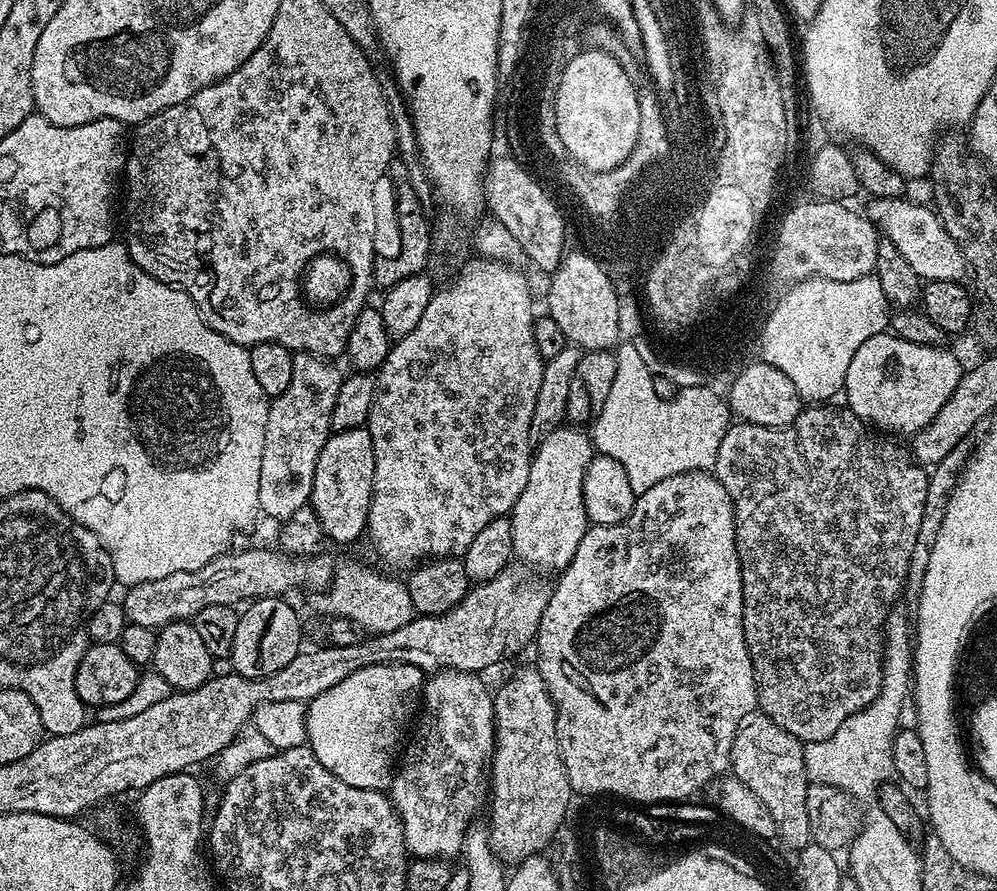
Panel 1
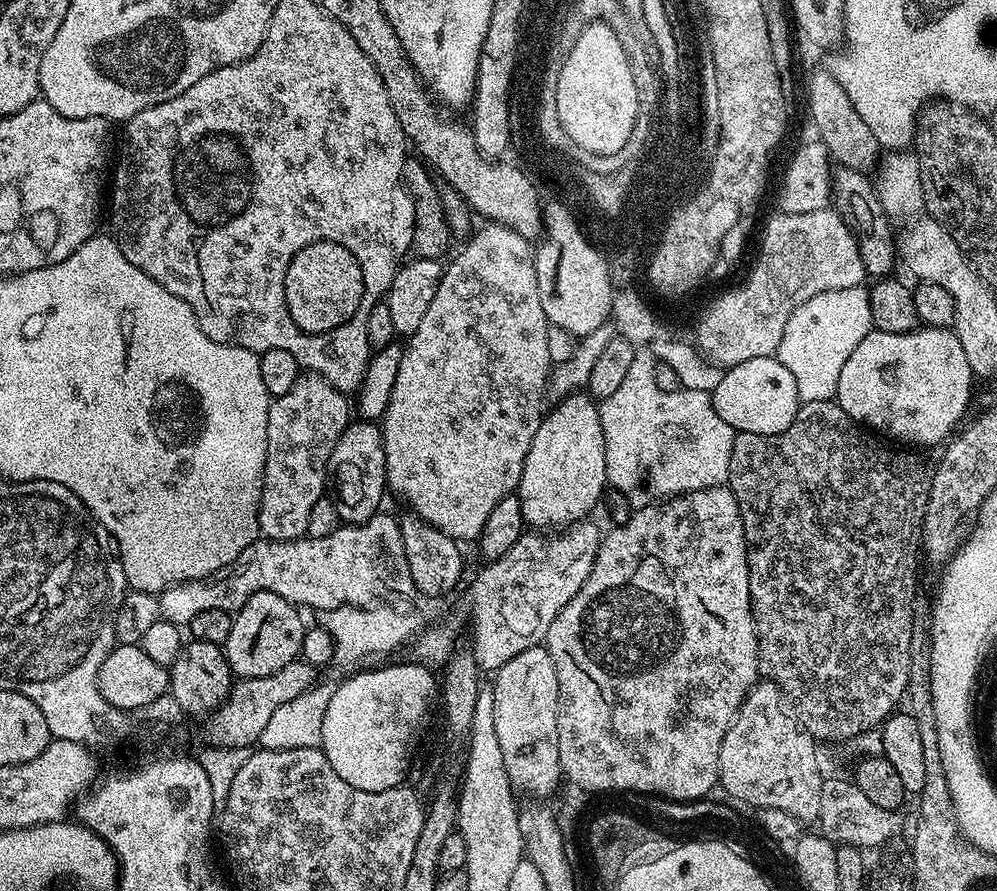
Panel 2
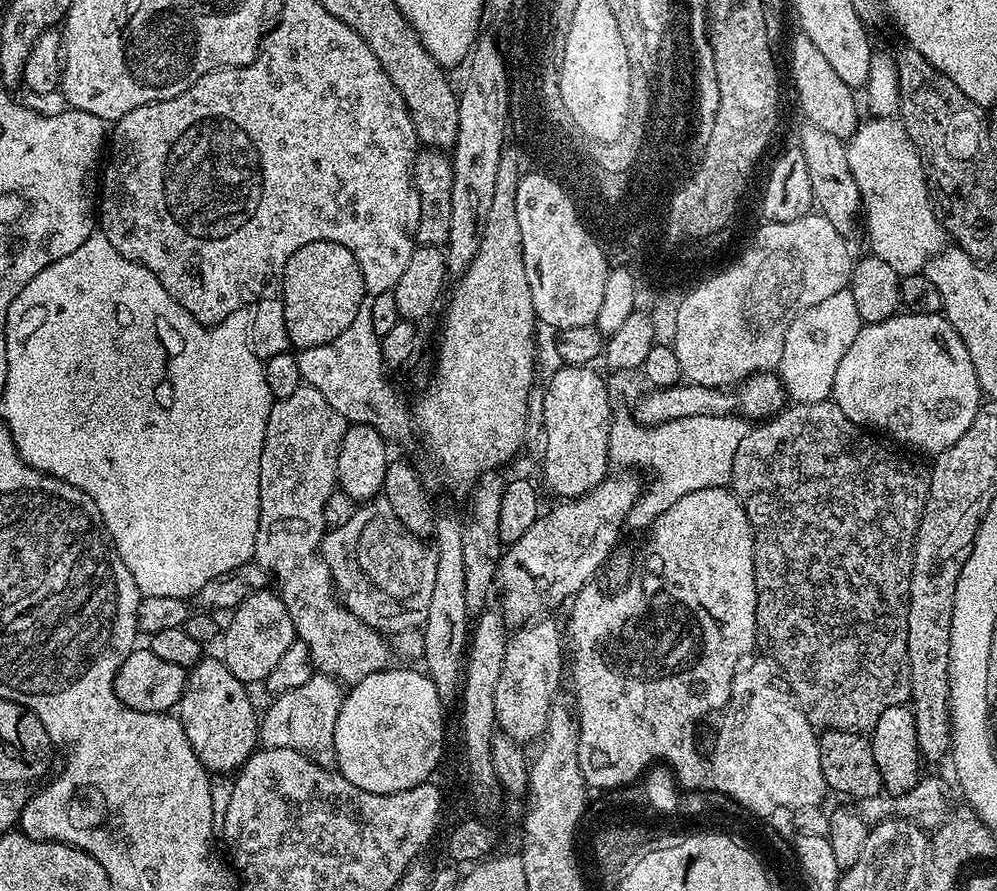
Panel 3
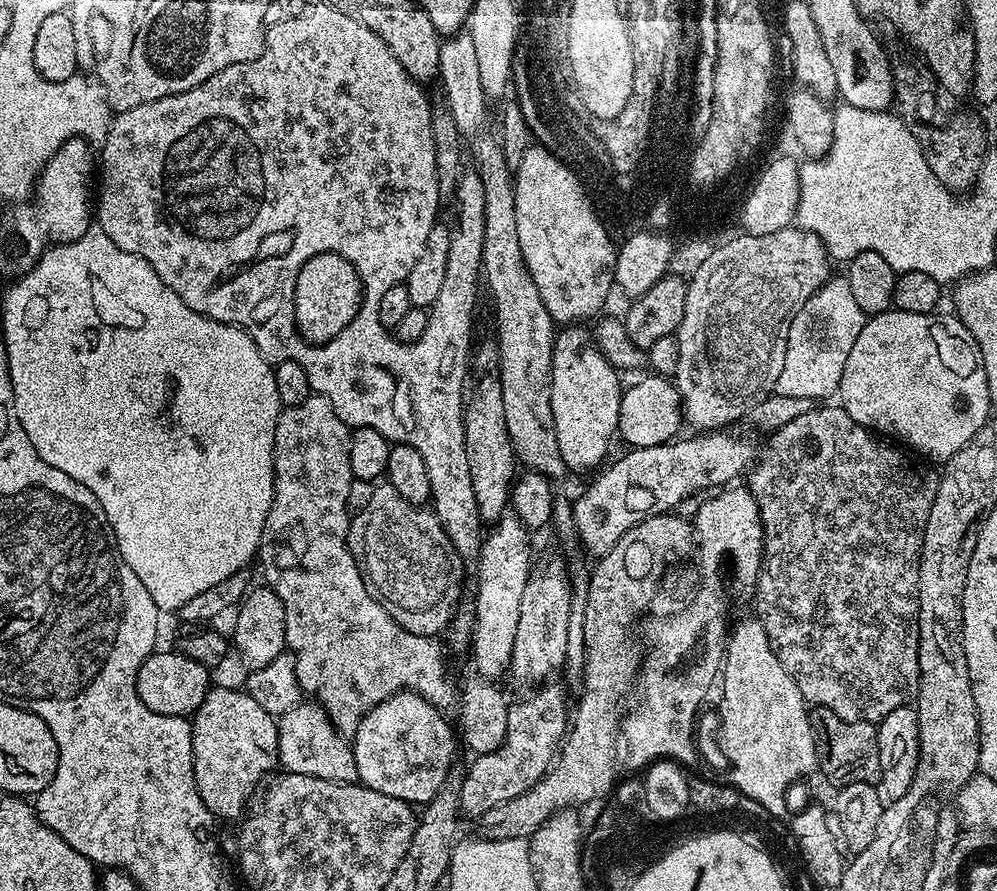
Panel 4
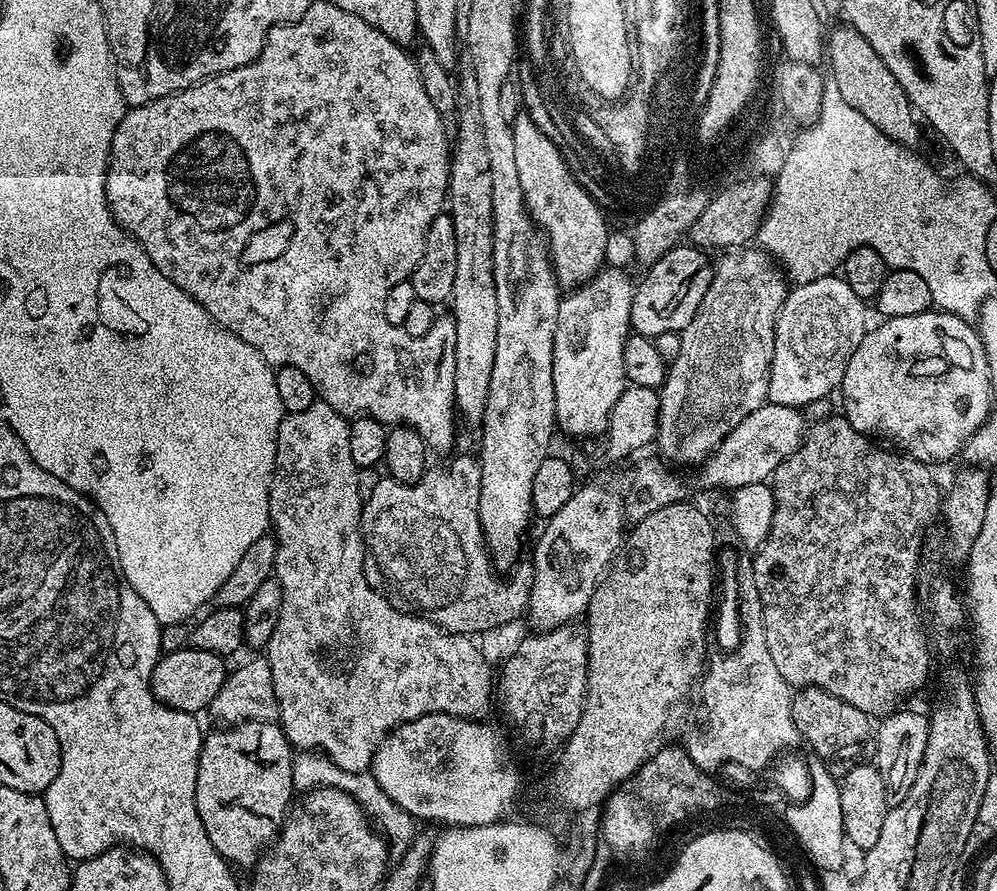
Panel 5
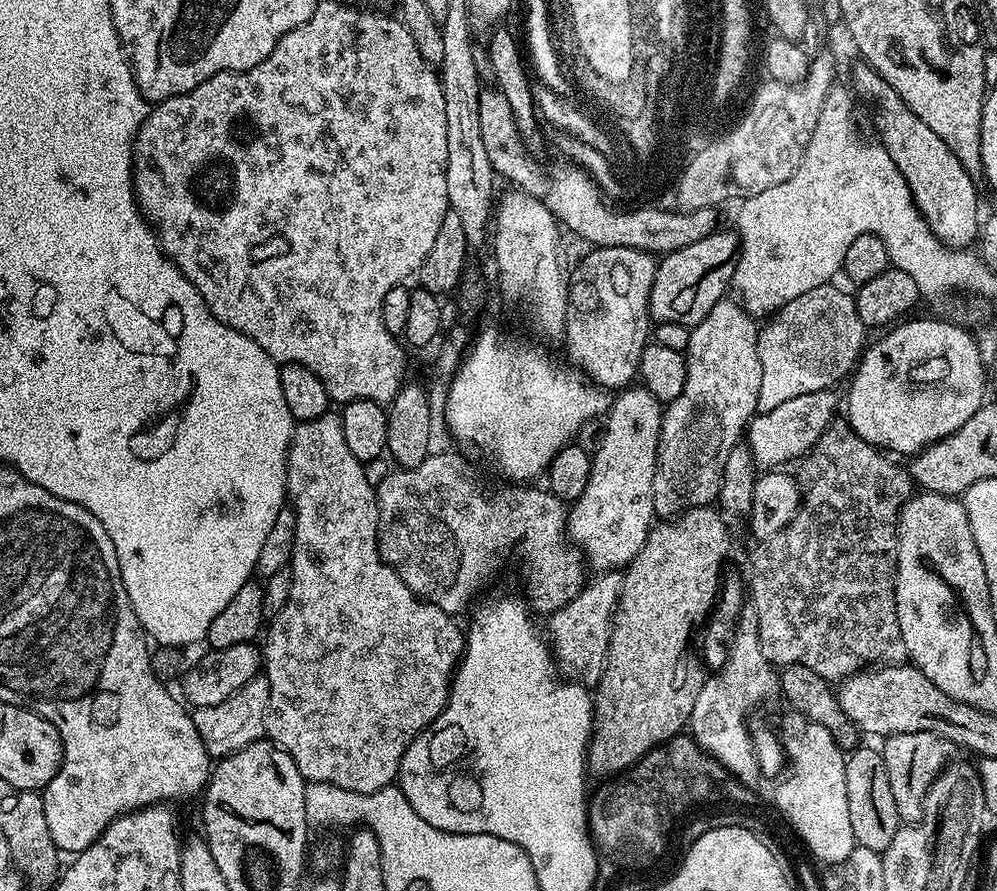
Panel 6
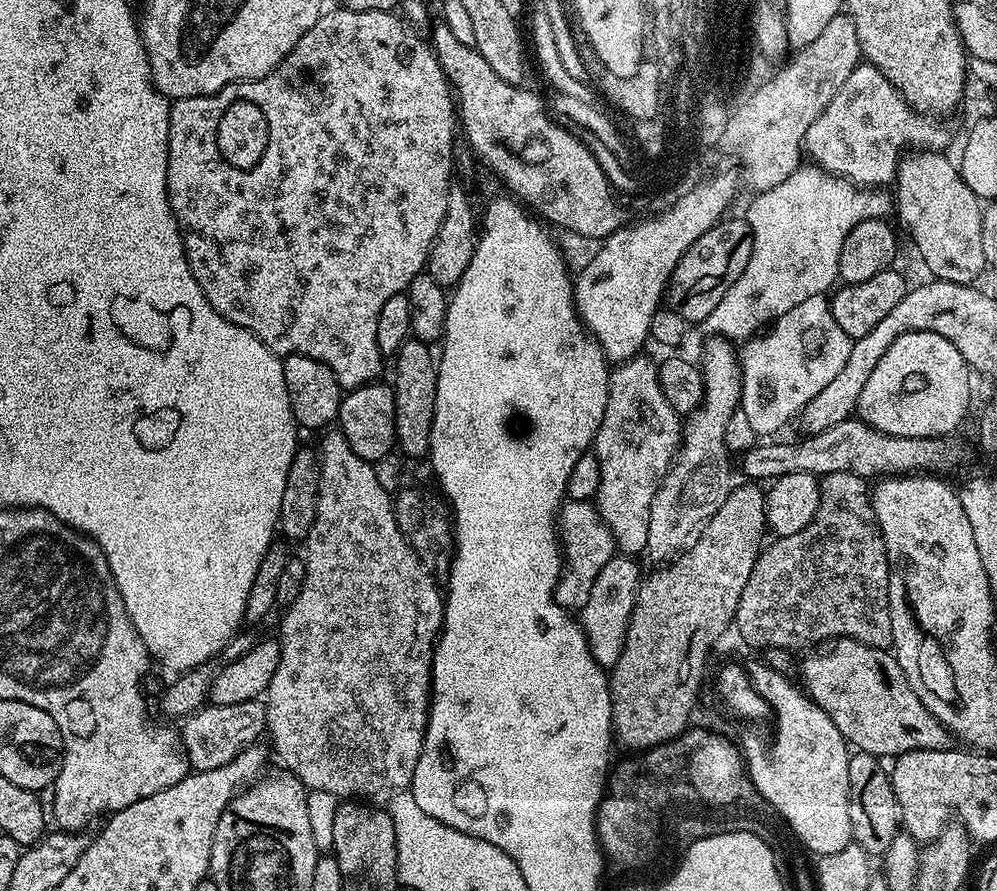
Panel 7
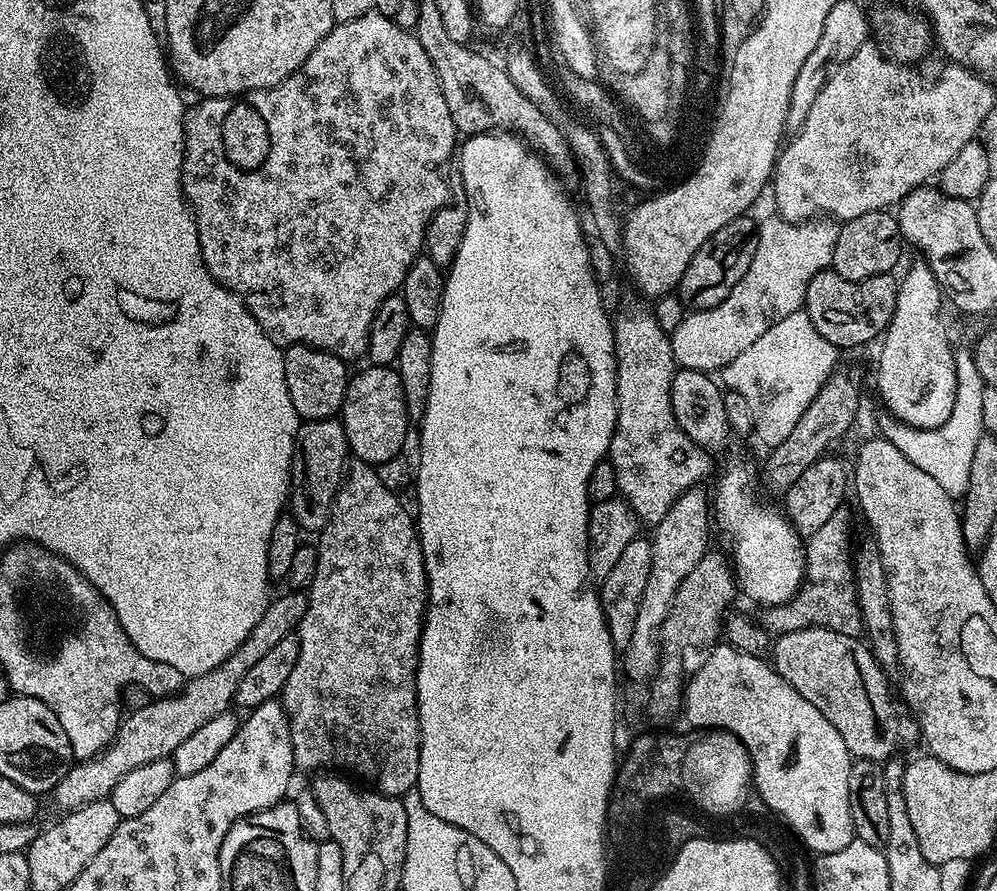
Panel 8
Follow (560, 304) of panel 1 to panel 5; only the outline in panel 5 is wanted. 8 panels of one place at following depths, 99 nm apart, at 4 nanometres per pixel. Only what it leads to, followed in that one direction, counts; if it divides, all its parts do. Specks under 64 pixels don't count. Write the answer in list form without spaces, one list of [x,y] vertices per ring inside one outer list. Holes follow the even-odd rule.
[[[522,110],[510,123],[514,134],[514,159],[518,166],[518,179],[522,181],[524,201],[528,213],[546,237],[556,282],[564,290],[579,288],[605,267],[608,224],[601,219],[600,208],[592,201],[593,193],[572,177],[575,176],[573,169],[569,168],[563,153],[538,128],[530,114]]]

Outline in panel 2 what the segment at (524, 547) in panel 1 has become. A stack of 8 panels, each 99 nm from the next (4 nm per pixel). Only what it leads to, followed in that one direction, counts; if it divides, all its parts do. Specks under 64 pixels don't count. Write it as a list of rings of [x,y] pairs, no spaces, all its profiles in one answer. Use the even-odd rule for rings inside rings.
[[[578,391],[559,401],[553,408],[556,409],[549,416],[547,413],[541,419],[538,430],[534,434],[534,442],[530,442],[530,450],[526,454],[518,489],[522,502],[522,518],[525,525],[532,530],[559,530],[589,519],[608,484],[606,450],[597,401],[583,391]]]

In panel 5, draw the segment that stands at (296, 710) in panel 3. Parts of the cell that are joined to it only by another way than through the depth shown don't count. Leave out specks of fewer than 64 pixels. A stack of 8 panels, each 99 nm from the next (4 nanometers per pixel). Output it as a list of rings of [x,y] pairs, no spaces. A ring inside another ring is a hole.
[[[300,750],[295,753],[292,762],[292,787],[300,794],[310,792],[314,788],[337,788],[350,794],[363,806],[368,814],[368,819],[388,841],[393,853],[403,854],[411,844],[412,837],[417,835],[417,821],[409,812],[402,810],[402,806],[398,806],[398,802],[394,802],[394,798],[390,798],[390,794],[386,794],[386,790],[382,790],[382,786],[378,786],[371,771],[342,770],[342,766],[335,764],[328,756],[315,750]]]

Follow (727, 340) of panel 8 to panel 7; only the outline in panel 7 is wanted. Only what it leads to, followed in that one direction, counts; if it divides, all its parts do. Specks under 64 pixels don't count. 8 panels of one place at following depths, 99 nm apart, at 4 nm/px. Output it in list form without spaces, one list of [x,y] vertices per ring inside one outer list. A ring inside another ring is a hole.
[[[801,166],[780,186],[753,195],[752,205],[746,213],[754,238],[750,262],[746,262],[746,270],[738,274],[738,282],[734,282],[734,286],[726,290],[722,302],[718,302],[718,306],[714,306],[714,310],[710,310],[710,314],[702,321],[702,328],[708,331],[707,335],[723,336],[733,342],[747,341],[765,326],[775,322],[779,316],[786,314],[786,310],[794,310],[798,302],[825,295],[837,283],[840,274],[838,254],[842,254],[842,242],[846,242],[846,234],[850,234],[850,230],[858,226],[858,222],[878,220],[887,217],[887,212],[893,211],[893,201],[889,193],[887,196],[884,192],[887,191],[857,186],[822,168]]]

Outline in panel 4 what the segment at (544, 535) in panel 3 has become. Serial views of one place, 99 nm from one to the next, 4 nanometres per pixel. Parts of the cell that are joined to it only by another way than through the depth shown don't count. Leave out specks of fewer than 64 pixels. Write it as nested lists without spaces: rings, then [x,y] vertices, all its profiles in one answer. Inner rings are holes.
[[[714,430],[697,435],[700,437],[694,440],[676,438],[667,444],[632,448],[625,456],[618,457],[616,461],[613,459],[585,492],[575,497],[579,543],[584,543],[592,558],[605,556],[614,542],[626,534],[626,530],[638,526],[638,522],[648,516],[668,514],[679,509],[676,507],[699,488],[716,490],[739,481],[736,479],[753,467],[758,452],[752,449],[750,441],[735,440],[724,434]]]

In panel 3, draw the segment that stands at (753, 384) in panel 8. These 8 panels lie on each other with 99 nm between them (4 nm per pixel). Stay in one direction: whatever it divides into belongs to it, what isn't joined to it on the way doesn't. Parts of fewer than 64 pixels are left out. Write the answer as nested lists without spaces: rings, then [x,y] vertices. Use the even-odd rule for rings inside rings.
[[[851,290],[830,294],[830,298],[818,302],[818,306],[802,310],[802,314],[798,314],[786,330],[778,369],[787,399],[798,404],[813,404],[829,399],[838,362],[842,362],[842,354],[850,350],[850,342],[858,338],[861,327],[858,306]]]

